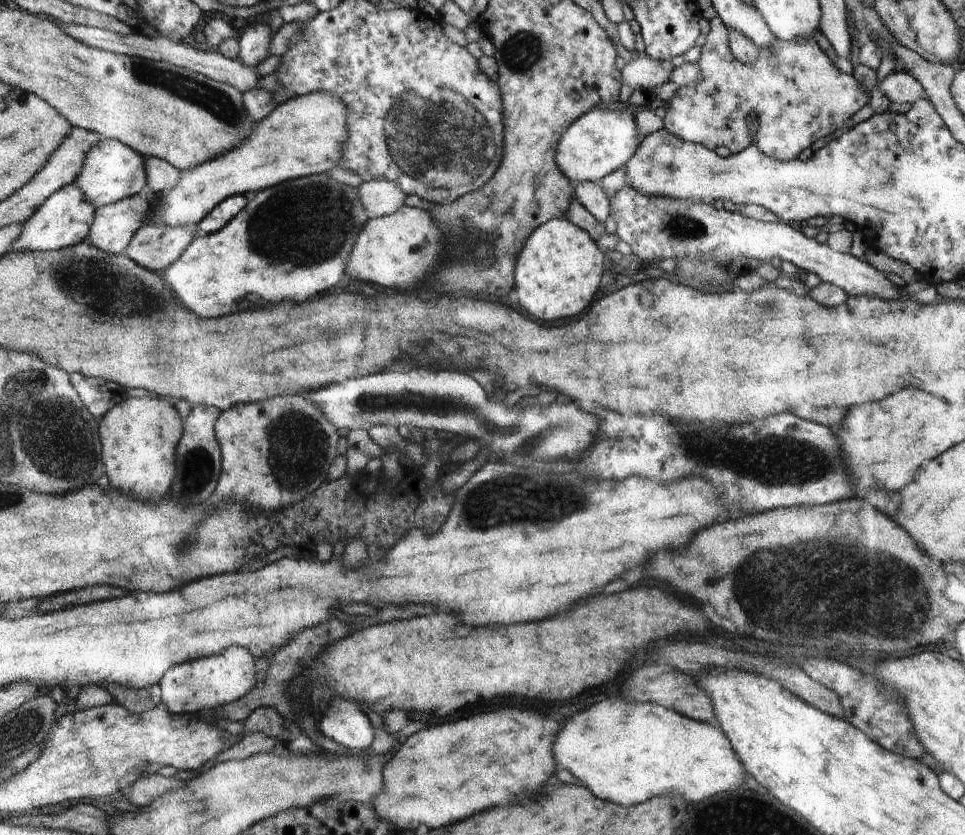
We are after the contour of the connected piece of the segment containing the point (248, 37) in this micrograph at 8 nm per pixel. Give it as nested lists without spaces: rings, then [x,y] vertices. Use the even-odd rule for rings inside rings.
[[[263,21],[249,26],[240,38],[242,54],[240,61],[246,66],[257,66],[270,56],[270,44],[274,37],[271,25]]]

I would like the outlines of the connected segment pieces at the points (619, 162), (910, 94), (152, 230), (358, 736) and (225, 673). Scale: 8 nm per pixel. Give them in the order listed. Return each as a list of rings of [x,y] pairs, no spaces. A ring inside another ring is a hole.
[[[593,108],[571,124],[560,138],[559,147],[556,148],[556,164],[574,185],[583,181],[601,184],[602,178],[610,172],[627,167],[642,140],[644,136],[640,134],[639,125],[635,124],[635,115],[630,109],[620,112]]]
[[[895,70],[887,78],[880,80],[876,87],[891,102],[906,102],[914,104],[916,100],[926,98],[923,85],[919,83],[910,73]]]
[[[152,222],[136,232],[125,255],[147,269],[162,274],[184,256],[195,240],[191,227]]]
[[[334,700],[328,706],[320,730],[324,736],[348,748],[350,753],[371,750],[374,742],[374,729],[370,726],[370,720],[358,710],[354,702],[348,700]]]
[[[228,648],[224,656],[214,658],[202,658],[188,664],[180,664],[164,676],[160,686],[163,690],[163,704],[177,715],[194,715],[200,710],[217,709],[224,704],[233,704],[244,698],[254,688],[256,682],[256,670],[254,670],[254,658],[246,648]]]

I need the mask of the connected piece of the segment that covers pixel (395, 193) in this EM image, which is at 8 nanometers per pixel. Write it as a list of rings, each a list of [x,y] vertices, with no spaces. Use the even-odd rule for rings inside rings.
[[[374,179],[357,186],[359,200],[368,217],[386,216],[400,210],[405,204],[407,195],[394,184],[386,180]]]

